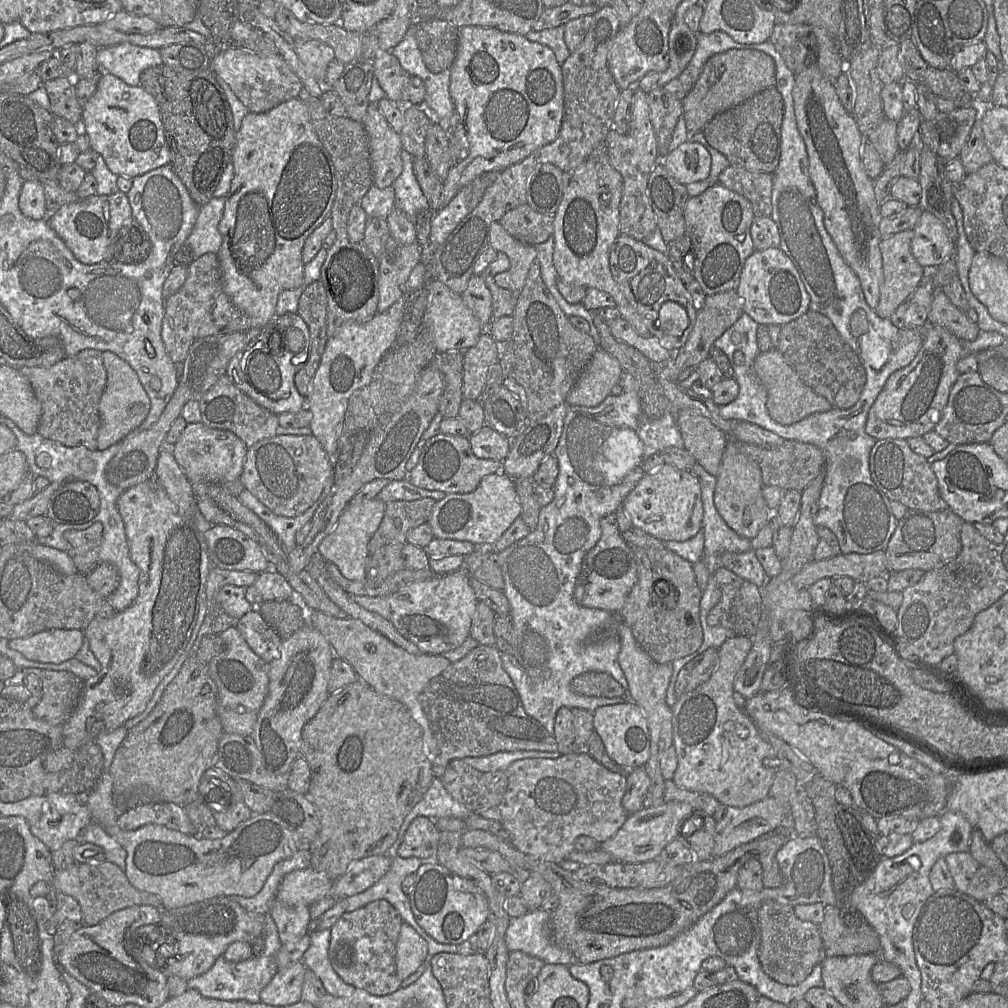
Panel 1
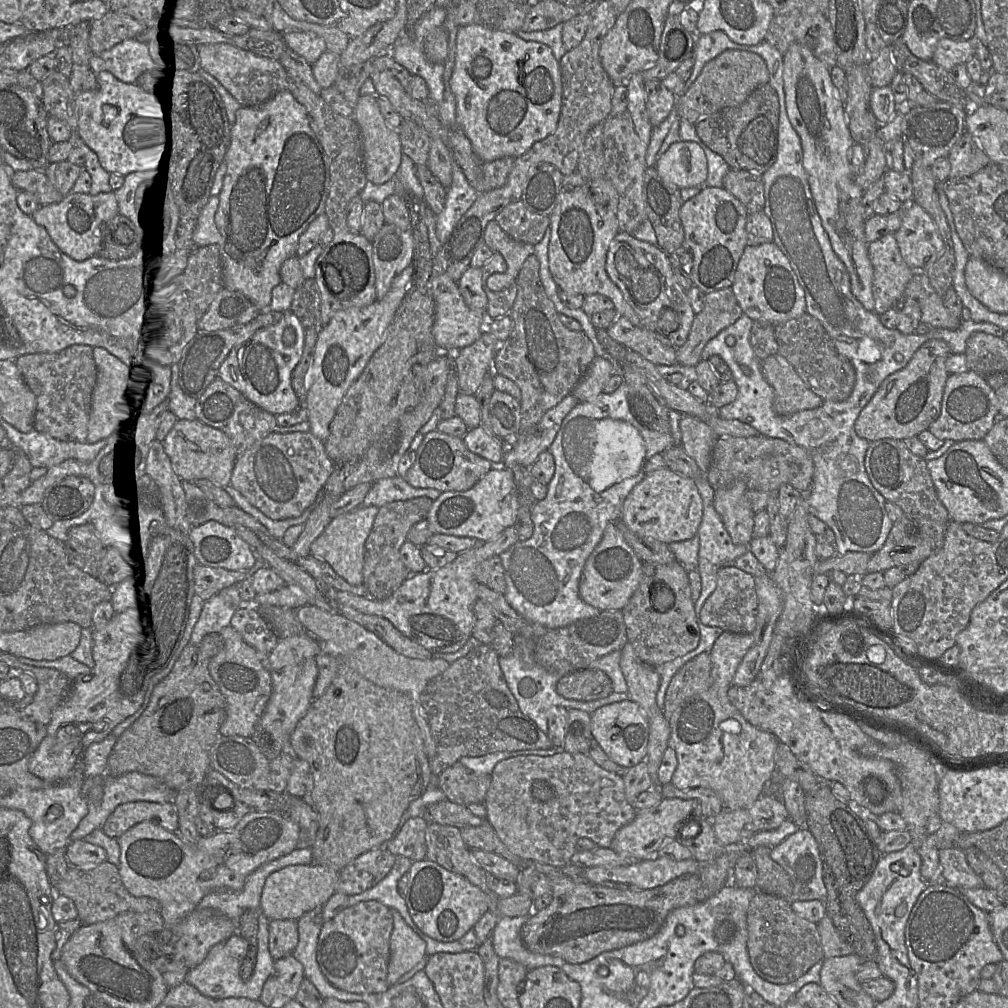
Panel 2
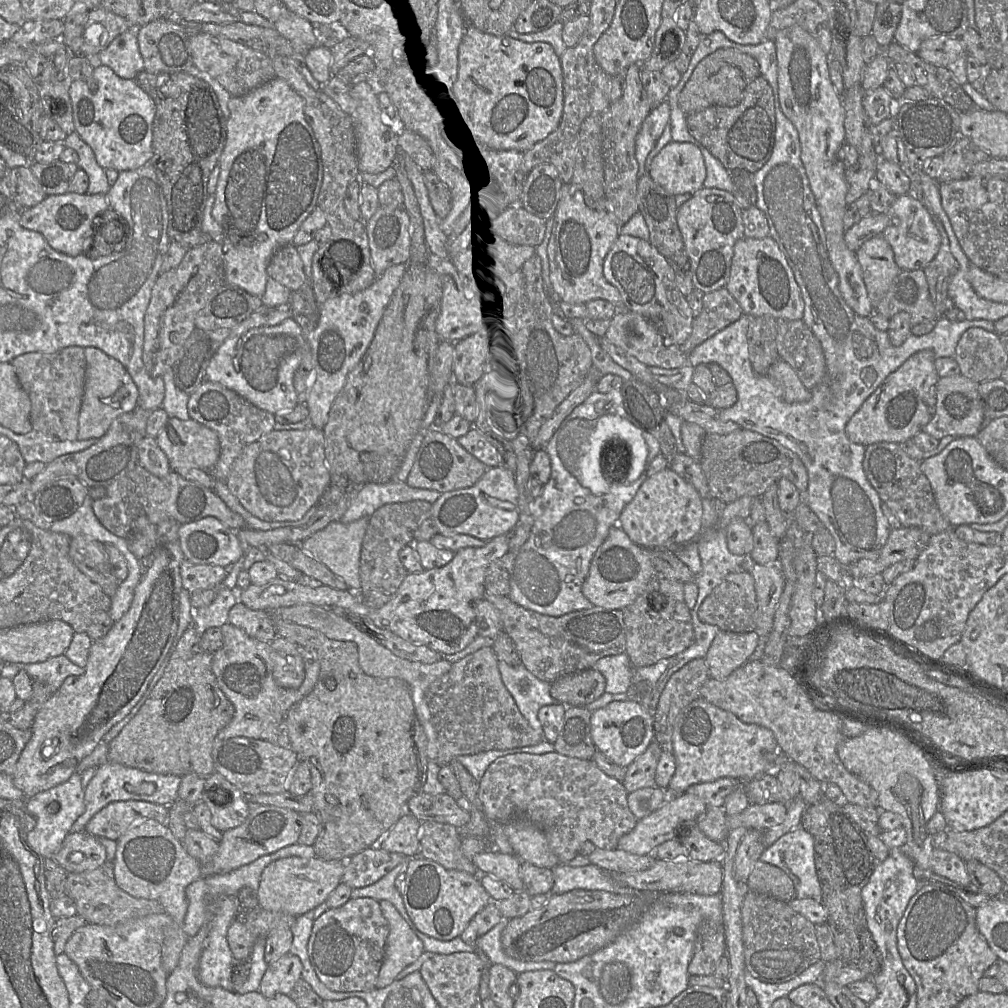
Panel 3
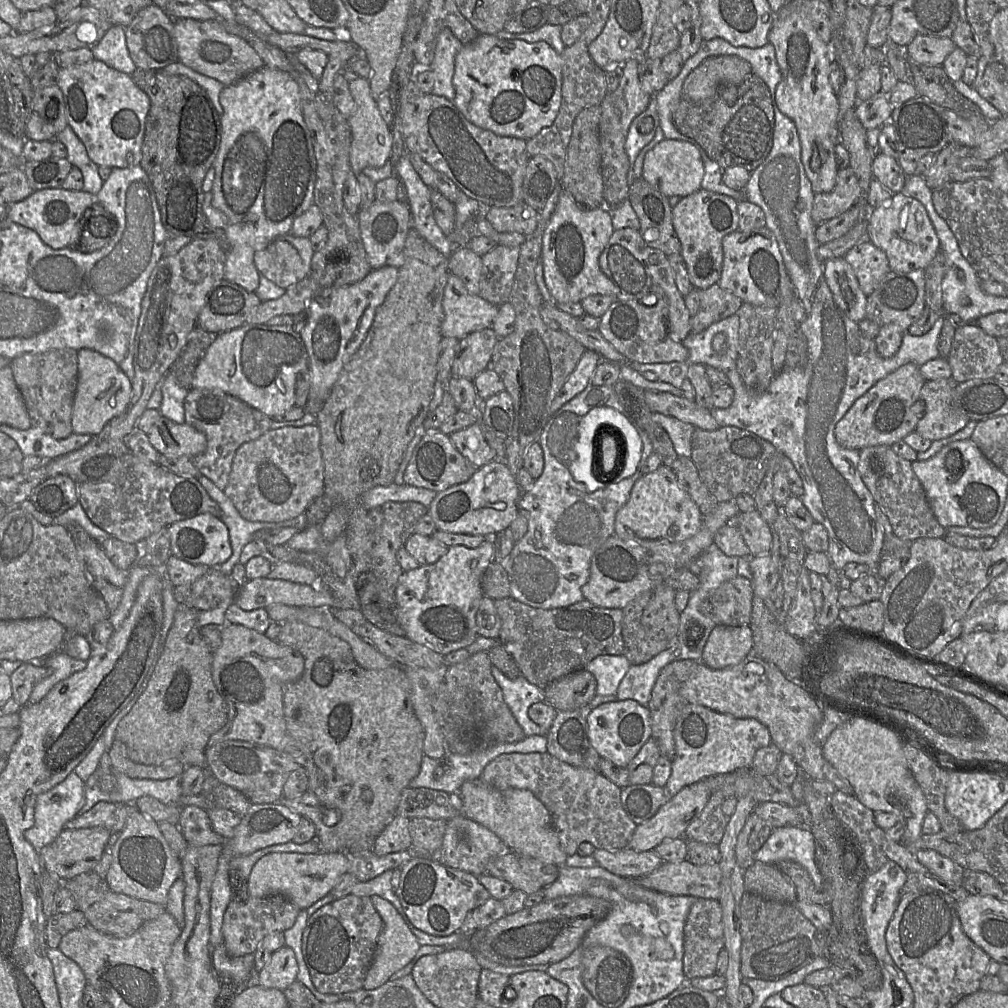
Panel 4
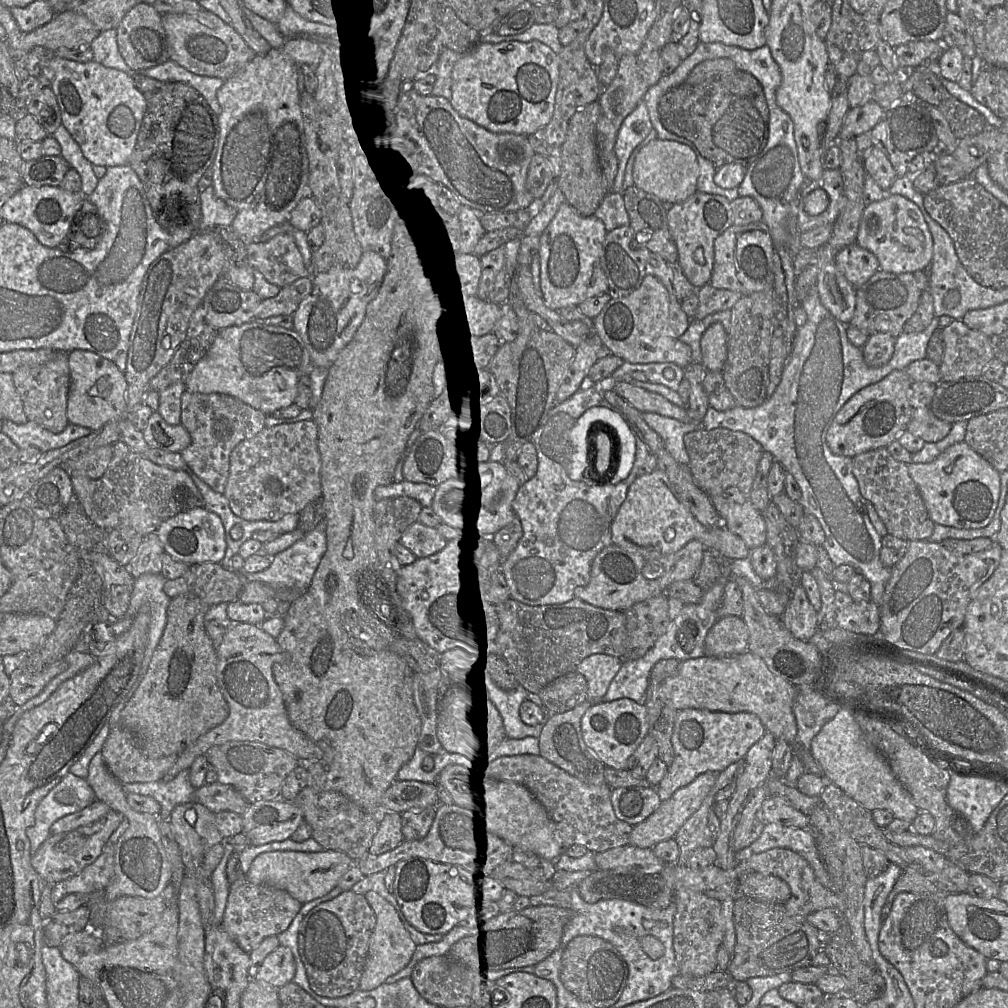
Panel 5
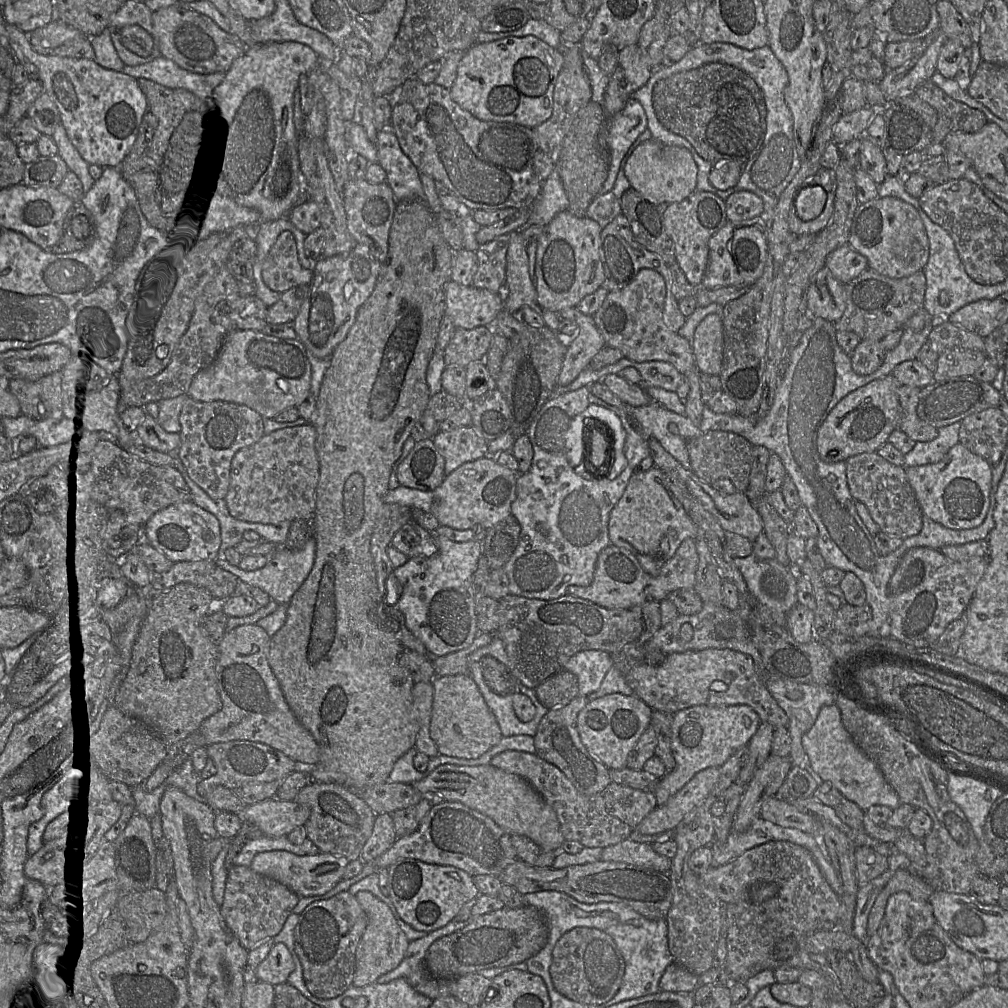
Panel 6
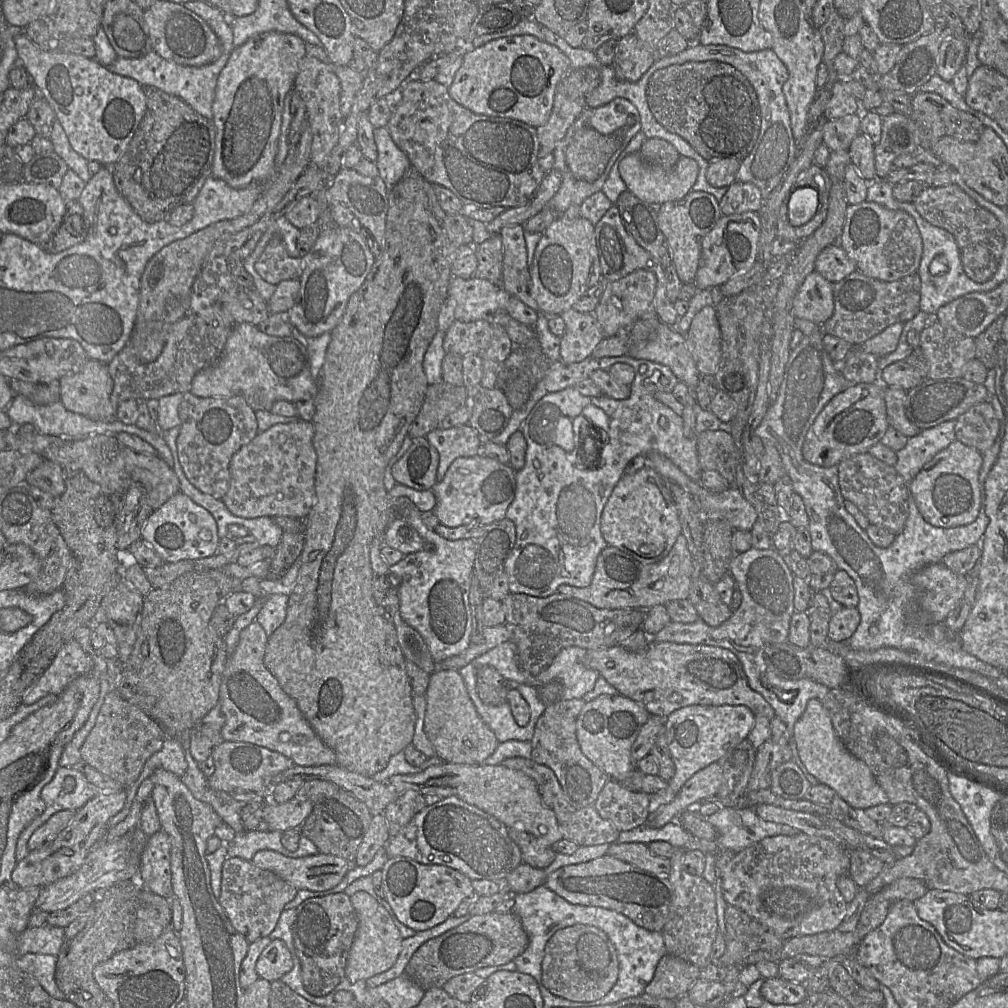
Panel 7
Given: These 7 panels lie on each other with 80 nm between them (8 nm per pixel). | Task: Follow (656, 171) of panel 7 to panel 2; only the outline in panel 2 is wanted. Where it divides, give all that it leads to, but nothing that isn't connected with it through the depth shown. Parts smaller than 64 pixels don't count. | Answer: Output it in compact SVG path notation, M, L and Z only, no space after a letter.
M678 141L670 145L656 161L658 174L680 189L706 186L707 157L699 144Z

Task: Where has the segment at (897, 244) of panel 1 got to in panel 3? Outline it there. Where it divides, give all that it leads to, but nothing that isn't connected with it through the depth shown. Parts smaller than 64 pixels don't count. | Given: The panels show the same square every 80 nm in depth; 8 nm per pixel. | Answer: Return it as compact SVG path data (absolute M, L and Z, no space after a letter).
M883 236L870 238L855 253L861 266L868 298L874 308L902 270L896 264L893 250Z

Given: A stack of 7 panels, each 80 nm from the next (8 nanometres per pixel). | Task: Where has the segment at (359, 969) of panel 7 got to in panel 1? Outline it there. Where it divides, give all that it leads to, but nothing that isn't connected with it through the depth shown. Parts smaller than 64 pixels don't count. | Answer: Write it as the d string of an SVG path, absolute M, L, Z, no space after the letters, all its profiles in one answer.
M403 922L396 945L397 976L403 980L413 974L428 955L427 942L411 927Z

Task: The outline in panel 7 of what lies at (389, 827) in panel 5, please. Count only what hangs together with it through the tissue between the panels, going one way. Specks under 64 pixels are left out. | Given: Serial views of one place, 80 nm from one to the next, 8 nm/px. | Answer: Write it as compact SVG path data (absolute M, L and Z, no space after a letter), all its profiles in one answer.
M374 814L369 828L357 850L356 859L353 865L367 865L372 861L380 848L386 847L390 838L387 820L384 814Z

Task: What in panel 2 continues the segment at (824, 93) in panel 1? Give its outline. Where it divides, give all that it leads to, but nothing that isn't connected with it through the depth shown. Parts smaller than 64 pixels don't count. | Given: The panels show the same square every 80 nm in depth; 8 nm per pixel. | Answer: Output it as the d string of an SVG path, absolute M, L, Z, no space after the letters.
M797 43L791 44L783 54L783 87L786 111L801 139L803 167L822 226L849 273L852 294L866 310L874 312L874 270L865 237L868 217L861 204L864 190L855 183L855 172L848 159L848 151L855 142L848 127L844 103L836 94L829 68L807 47Z

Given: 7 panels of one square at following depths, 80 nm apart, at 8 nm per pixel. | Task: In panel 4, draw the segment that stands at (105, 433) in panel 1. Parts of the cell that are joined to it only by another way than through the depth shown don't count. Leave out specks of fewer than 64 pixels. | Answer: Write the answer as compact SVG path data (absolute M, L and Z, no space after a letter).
M88 348L79 349L77 352L78 382L74 396L72 427L74 433L97 436L110 420L125 411L131 400L132 384L114 360Z

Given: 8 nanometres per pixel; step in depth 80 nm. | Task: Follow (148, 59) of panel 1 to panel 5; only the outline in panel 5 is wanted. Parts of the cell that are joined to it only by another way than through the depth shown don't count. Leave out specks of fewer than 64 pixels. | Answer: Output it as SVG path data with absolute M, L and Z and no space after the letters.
M116 28L99 33L91 42L93 60L108 68L114 68L130 73L132 70L123 59L117 44Z

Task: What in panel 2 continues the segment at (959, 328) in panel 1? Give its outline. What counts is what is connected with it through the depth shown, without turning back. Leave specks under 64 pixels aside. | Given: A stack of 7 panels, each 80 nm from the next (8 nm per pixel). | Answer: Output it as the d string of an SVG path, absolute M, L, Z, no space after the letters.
M915 271L904 291L904 299L915 299L921 308L921 323L933 328L957 329L962 320L953 317L932 288L924 271Z

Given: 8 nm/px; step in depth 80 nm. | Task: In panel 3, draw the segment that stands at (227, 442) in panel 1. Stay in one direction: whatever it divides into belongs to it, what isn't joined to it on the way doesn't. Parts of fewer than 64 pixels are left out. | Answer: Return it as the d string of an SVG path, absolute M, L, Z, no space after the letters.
M169 418L155 440L173 470L196 467L210 472L220 455L217 433L192 419Z

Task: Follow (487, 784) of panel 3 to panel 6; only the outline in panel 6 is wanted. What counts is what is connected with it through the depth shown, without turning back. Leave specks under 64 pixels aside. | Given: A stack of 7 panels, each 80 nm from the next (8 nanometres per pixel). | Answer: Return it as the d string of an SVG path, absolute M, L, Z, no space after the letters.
M508 750L496 755L490 765L527 780L556 812L565 840L578 841L584 847L605 848L629 839L634 829L607 812L601 793L582 794L558 767L536 754Z

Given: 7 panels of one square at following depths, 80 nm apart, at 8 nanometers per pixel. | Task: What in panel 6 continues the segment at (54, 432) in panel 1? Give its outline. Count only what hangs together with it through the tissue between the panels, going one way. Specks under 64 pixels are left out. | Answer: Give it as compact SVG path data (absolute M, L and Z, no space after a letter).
M56 371L37 381L10 379L9 388L19 401L21 414L35 420L59 419L64 416L61 382L61 371Z

